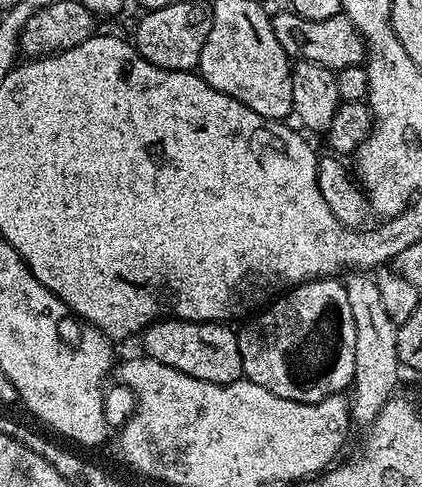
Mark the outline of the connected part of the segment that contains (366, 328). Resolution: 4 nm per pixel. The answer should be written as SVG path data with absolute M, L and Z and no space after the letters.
M350 274L344 280L348 302L352 306L352 318L356 322L356 370L352 385L352 416L363 426L373 424L380 410L395 395L400 365L396 354L398 325L384 310L377 279L370 274Z

